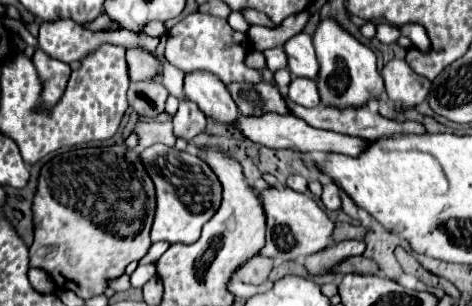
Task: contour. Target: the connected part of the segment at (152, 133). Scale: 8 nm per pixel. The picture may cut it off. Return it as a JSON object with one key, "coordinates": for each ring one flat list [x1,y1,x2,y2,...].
{"coordinates":[[141,120,135,126,135,132,139,134,139,148,149,148,157,142,165,146,175,146,173,126,171,122,157,122,157,120]]}

